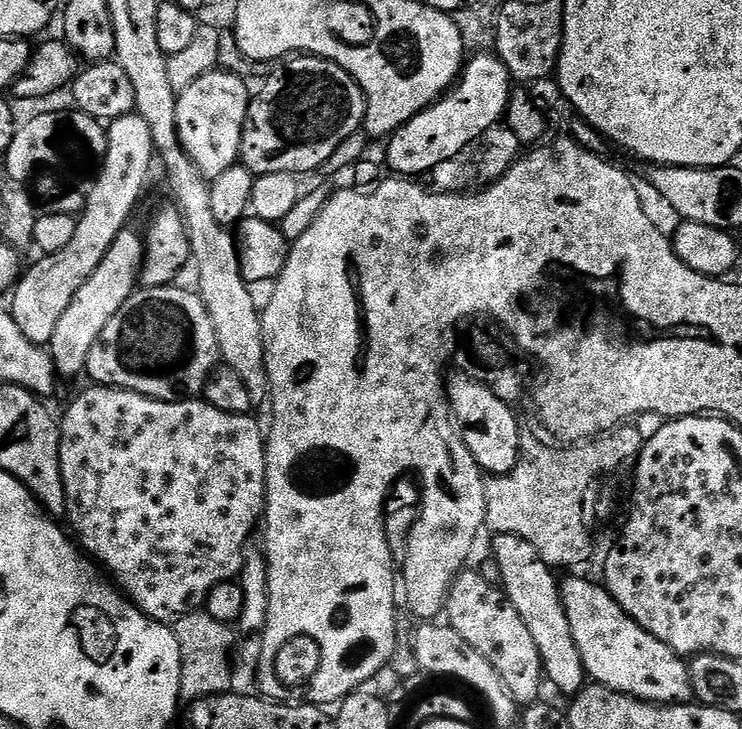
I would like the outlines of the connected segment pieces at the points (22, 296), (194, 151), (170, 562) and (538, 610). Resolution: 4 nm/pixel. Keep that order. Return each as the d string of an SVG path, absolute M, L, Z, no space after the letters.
M129 114L111 121L106 128L108 149L106 156L99 165L100 177L87 193L84 211L80 213L74 238L70 246L51 254L41 255L40 261L32 269L25 271L17 280L11 293L10 311L14 322L18 322L18 330L30 338L30 342L47 346L54 334L54 326L58 326L58 318L66 311L66 306L78 294L78 290L94 274L98 262L110 250L114 238L122 229L129 227L132 211L144 192L144 183L148 180L148 171L154 164L154 149L150 138L150 126L142 122L142 118Z
M213 70L202 74L176 97L178 136L190 158L211 182L240 160L240 143L250 101L248 84L236 72Z
M88 386L88 389L65 410L64 420L62 416L59 421L60 465L68 507L66 520L72 523L71 531L74 536L74 531L76 531L75 539L78 541L79 547L115 581L119 591L141 612L145 612L150 619L175 622L183 616L189 616L191 612L203 609L210 590L214 590L219 584L235 581L241 570L244 569L246 559L244 547L247 546L252 531L255 528L257 531L268 499L266 432L263 427L260 429L260 424L254 417L255 415L252 414L246 416L226 414L204 398L166 402L131 392L125 388Z
M493 535L491 559L496 560L498 568L501 570L502 591L507 596L508 601L518 610L522 617L522 622L526 622L526 630L530 630L530 635L534 637L535 644L538 645L538 654L544 663L544 674L549 685L553 684L565 698L571 698L578 695L586 687L586 673L582 654L578 654L578 642L574 642L574 634L570 634L570 618L566 618L564 609L564 598L560 595L561 581L556 580L557 573L548 565L526 542L517 536L498 536Z

